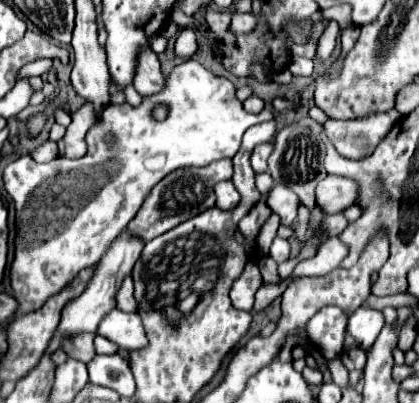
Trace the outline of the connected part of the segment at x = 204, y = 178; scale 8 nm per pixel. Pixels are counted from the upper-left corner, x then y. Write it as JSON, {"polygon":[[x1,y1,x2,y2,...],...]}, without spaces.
{"polygon":[[225,158,225,160,219,160,219,162,211,162,205,168,181,168,181,170,171,172,145,198,145,202,143,202,141,210,137,212,137,216,127,224,129,232,137,232,137,236,141,236,141,240,145,240,145,242,165,234,167,230,175,228,177,224,181,224,181,222,193,218,193,216,201,214,203,210,211,208,215,204,213,186,219,180,229,180,231,176,233,176,231,158]]}

